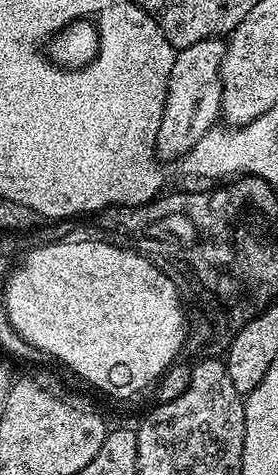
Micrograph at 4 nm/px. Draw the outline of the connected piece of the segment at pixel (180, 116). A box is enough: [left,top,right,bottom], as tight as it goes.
[157,38,225,160]

